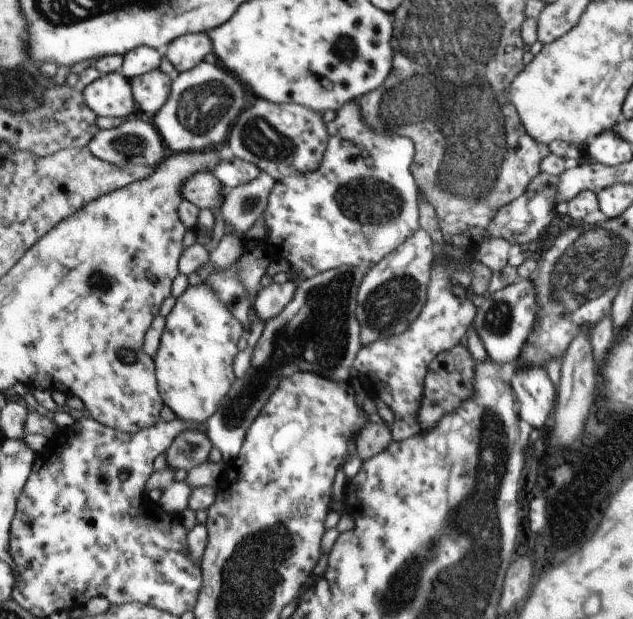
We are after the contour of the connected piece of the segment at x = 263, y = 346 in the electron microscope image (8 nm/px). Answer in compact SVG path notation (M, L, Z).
M338 267L319 275L306 277L296 284L296 297L265 326L255 347L249 376L238 378L218 411L208 420L207 434L224 459L241 454L247 433L266 407L267 399L276 393L282 378L296 372L314 372L335 382L349 382L355 375L356 357L361 351L361 326L357 319L357 294L368 269Z

